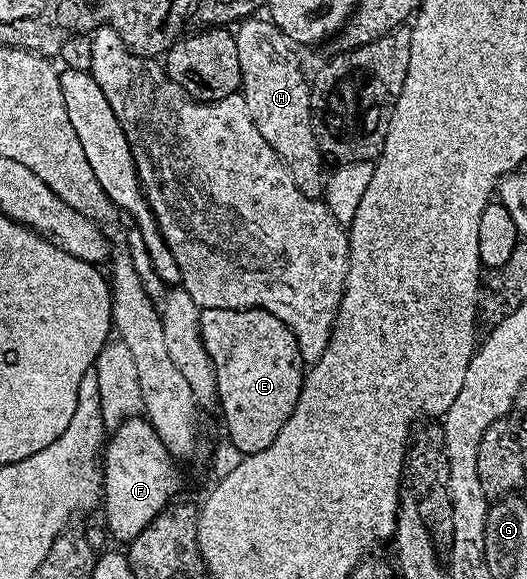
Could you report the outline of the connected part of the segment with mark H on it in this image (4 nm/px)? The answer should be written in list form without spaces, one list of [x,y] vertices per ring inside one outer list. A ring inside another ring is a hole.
[[[249,18],[235,25],[234,35],[238,46],[240,67],[240,92],[246,102],[246,110],[258,126],[258,134],[278,154],[282,166],[294,178],[294,186],[312,200],[325,195],[325,157],[316,140],[312,125],[312,94],[309,81],[296,61],[293,45],[271,19]]]

